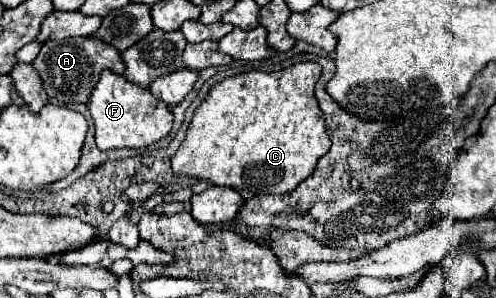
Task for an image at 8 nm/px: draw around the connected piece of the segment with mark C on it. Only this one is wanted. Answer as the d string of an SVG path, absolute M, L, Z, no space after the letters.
M304 61L274 73L250 71L216 83L200 107L194 111L186 139L172 157L172 169L178 175L190 175L214 185L244 189L258 195L290 193L302 183L318 159L330 149L330 137L324 127L324 115L314 97L314 85L322 69L314 61Z

